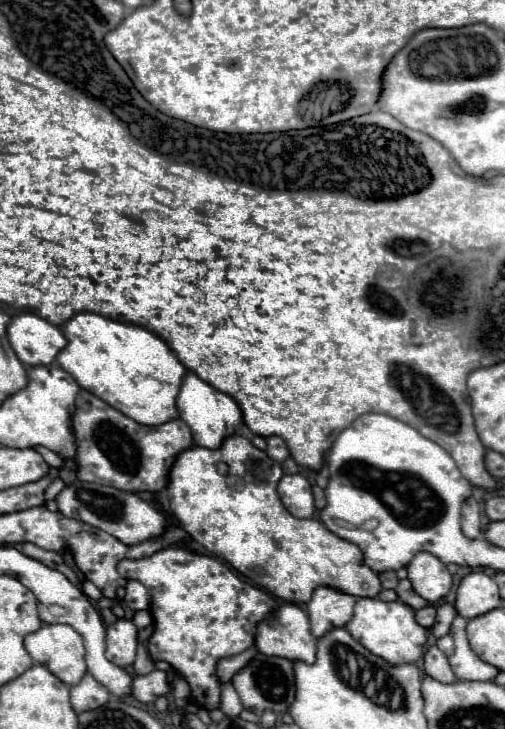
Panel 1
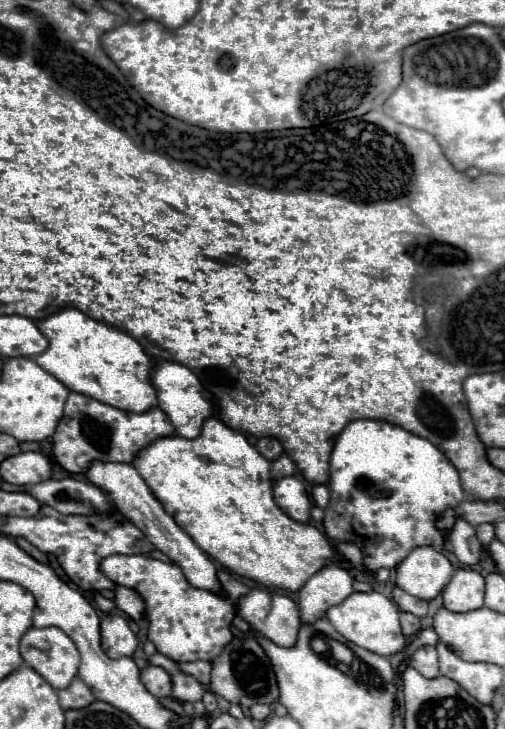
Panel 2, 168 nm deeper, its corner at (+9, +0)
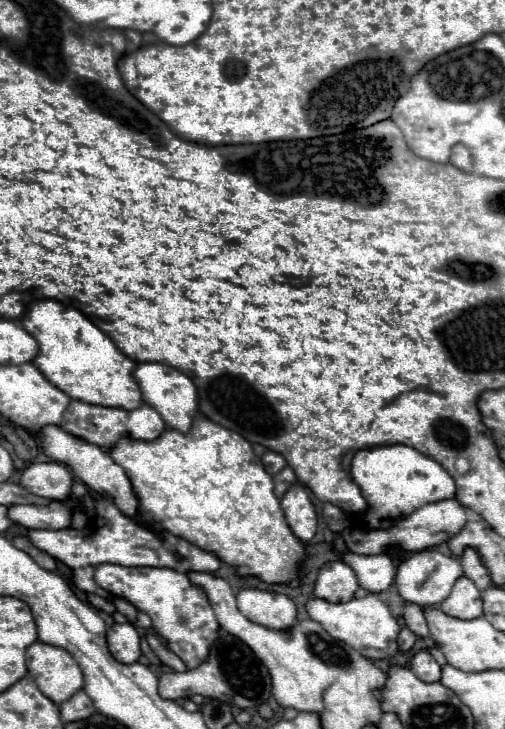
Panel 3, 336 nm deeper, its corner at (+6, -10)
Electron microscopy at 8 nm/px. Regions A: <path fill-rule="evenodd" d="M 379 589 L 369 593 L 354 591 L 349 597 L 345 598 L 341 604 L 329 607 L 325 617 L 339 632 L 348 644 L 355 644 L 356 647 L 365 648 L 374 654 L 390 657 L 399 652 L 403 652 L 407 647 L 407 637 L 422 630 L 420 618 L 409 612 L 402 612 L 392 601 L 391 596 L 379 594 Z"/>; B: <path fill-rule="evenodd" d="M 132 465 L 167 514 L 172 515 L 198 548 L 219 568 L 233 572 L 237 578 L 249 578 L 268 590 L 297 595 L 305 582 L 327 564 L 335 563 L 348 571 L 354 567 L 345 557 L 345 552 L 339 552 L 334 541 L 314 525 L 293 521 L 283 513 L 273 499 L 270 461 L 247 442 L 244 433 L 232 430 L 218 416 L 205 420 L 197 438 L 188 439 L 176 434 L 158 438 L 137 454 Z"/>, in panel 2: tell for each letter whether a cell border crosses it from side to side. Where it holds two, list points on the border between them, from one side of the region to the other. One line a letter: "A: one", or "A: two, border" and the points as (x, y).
A: two, border (401, 611), (399, 614), (399, 624), (402, 633), (406, 637)
B: one

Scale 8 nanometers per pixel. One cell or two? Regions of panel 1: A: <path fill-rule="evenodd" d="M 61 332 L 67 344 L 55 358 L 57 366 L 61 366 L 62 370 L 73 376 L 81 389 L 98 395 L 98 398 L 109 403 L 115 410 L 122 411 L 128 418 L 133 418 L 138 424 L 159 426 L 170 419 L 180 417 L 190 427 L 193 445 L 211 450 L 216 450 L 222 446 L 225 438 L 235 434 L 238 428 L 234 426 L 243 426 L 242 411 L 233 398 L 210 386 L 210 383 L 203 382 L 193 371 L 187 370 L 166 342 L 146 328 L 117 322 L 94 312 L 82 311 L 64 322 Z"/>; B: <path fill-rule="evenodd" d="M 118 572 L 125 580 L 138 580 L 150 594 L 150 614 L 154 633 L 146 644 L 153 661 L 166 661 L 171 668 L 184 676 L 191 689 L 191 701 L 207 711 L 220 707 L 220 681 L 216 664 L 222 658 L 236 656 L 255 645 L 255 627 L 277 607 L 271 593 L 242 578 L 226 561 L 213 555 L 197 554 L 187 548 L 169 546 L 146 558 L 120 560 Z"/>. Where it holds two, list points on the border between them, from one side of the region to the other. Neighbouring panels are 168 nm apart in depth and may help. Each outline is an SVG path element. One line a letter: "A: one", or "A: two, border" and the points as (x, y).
A: two, border (188, 370), (182, 376), (174, 397), (178, 416)
B: one

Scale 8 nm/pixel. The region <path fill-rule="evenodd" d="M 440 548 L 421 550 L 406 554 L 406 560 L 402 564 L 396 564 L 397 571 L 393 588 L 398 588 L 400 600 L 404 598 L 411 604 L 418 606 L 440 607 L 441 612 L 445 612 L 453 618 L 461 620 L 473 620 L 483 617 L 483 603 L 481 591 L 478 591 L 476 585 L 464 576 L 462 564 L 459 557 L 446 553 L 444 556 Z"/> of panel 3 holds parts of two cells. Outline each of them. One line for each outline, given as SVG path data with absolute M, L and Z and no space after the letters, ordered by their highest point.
M433 548L421 550L406 554L406 560L402 564L396 564L397 571L394 580L393 588L398 588L400 592L400 600L404 598L411 604L418 604L418 606L439 607L439 604L448 598L450 592L460 576L464 575L462 564L460 564L459 557L446 553L444 556L440 548Z
M464 575L456 580L450 595L439 604L439 607L441 612L461 620L483 617L481 591L478 591L472 580Z

